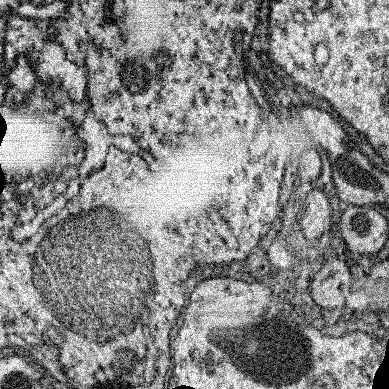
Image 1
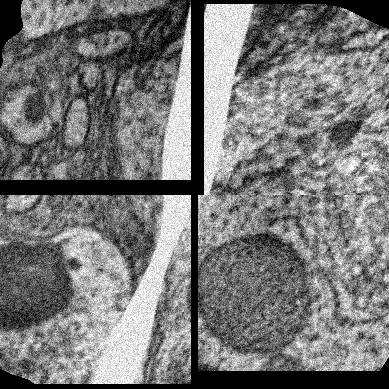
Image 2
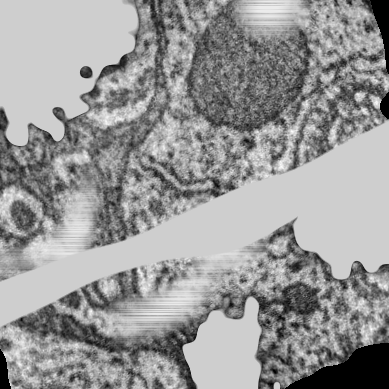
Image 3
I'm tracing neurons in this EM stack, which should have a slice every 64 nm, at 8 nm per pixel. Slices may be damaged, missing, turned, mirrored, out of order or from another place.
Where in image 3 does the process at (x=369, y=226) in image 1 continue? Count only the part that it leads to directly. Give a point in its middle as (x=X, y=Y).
(x=17, y=211)

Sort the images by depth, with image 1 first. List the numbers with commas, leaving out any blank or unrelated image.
1, 3, 2

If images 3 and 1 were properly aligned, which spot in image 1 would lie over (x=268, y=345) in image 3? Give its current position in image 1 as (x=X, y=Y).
(x=178, y=32)

